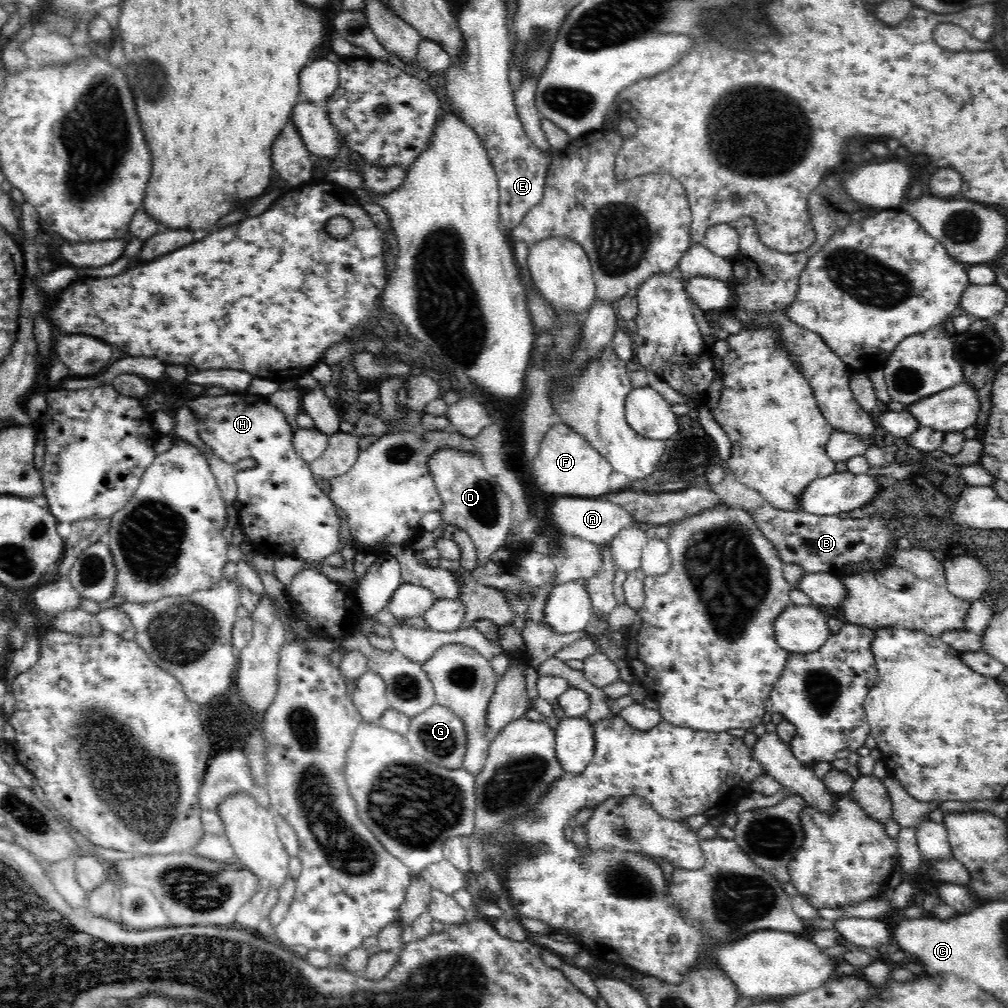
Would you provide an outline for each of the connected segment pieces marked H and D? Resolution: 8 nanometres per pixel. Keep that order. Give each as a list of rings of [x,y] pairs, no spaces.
[[[247,391],[231,394],[206,396],[198,395],[184,402],[194,413],[198,434],[217,458],[228,464],[238,464],[240,460],[254,458],[256,466],[243,469],[236,473],[237,512],[239,527],[245,534],[245,540],[250,542],[256,553],[265,556],[281,557],[296,556],[303,558],[309,564],[323,562],[323,558],[338,553],[338,530],[340,516],[337,507],[324,494],[317,480],[313,477],[309,463],[302,460],[293,445],[294,427],[273,404],[264,396],[250,394]]]
[[[445,447],[436,450],[427,462],[443,500],[441,515],[445,524],[455,524],[470,534],[478,558],[476,569],[481,569],[484,563],[489,562],[491,554],[506,547],[504,540],[512,528],[513,502],[498,480],[490,476],[482,458]]]

